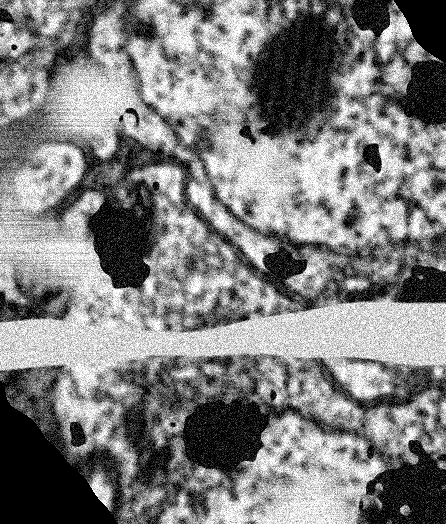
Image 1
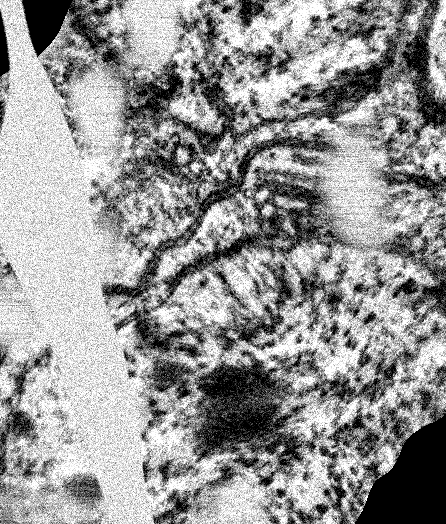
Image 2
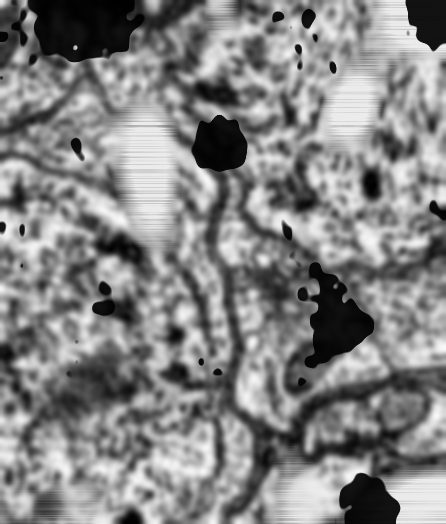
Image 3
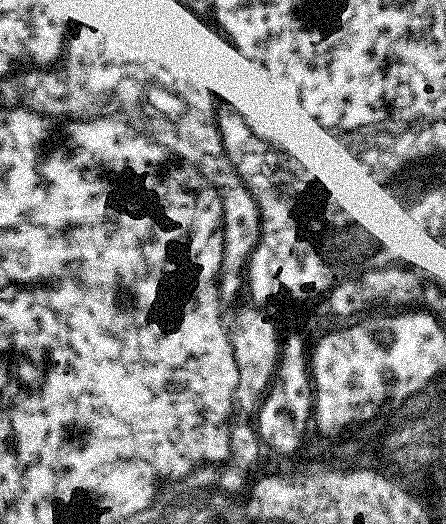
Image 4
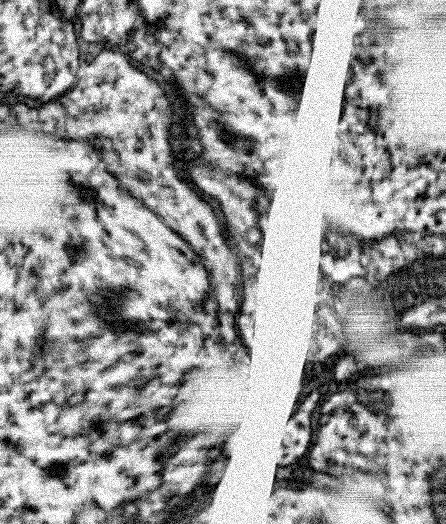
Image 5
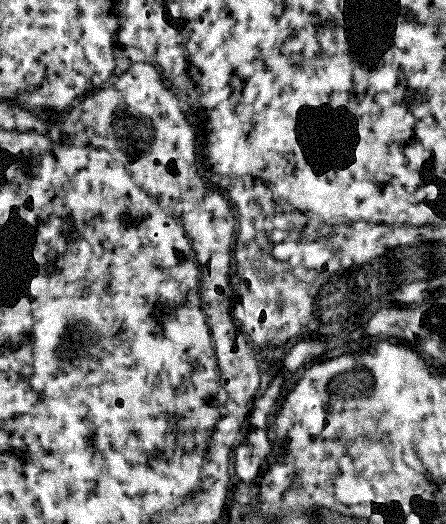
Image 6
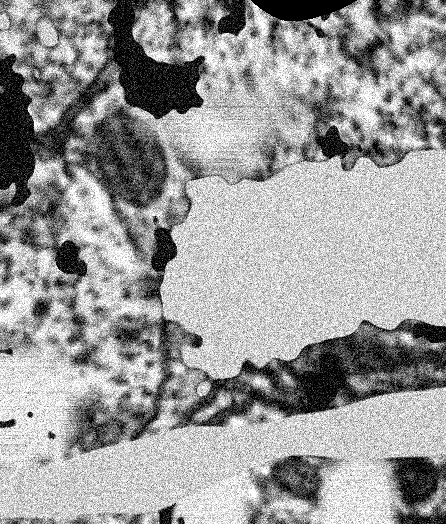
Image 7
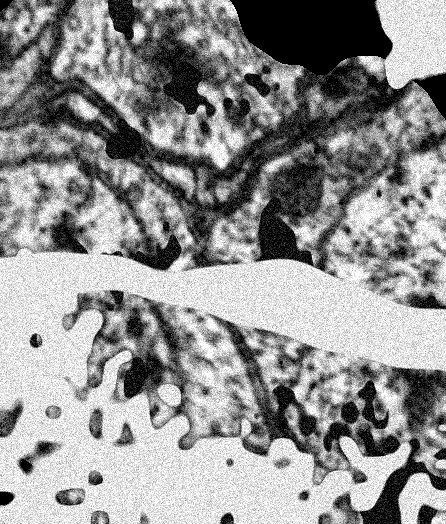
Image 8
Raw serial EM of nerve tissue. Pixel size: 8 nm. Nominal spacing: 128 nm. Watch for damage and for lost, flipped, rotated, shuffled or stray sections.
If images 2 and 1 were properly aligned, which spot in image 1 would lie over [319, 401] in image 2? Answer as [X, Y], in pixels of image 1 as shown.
[371, 85]

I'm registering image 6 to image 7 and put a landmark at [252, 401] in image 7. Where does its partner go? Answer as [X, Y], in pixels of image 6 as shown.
[305, 359]

